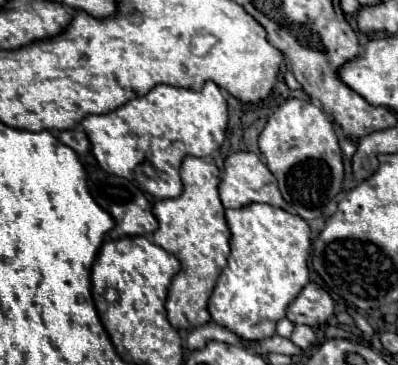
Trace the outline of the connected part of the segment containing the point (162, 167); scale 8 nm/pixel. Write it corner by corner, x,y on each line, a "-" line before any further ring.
206,82
198,92
160,84
146,96
134,98
112,112
86,116
82,126
102,170
136,180
140,188
156,198
176,198
182,194
182,158
210,156
222,146
228,128
228,108
214,82

